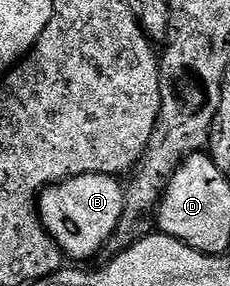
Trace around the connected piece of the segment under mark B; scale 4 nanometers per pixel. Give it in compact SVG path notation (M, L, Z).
M86 173L73 179L67 179L61 183L55 183L40 193L38 210L42 225L48 231L48 236L57 243L61 252L72 259L92 259L103 252L106 241L114 233L118 225L118 217L122 217L124 208L124 187L121 180L115 175L100 175L98 173Z

